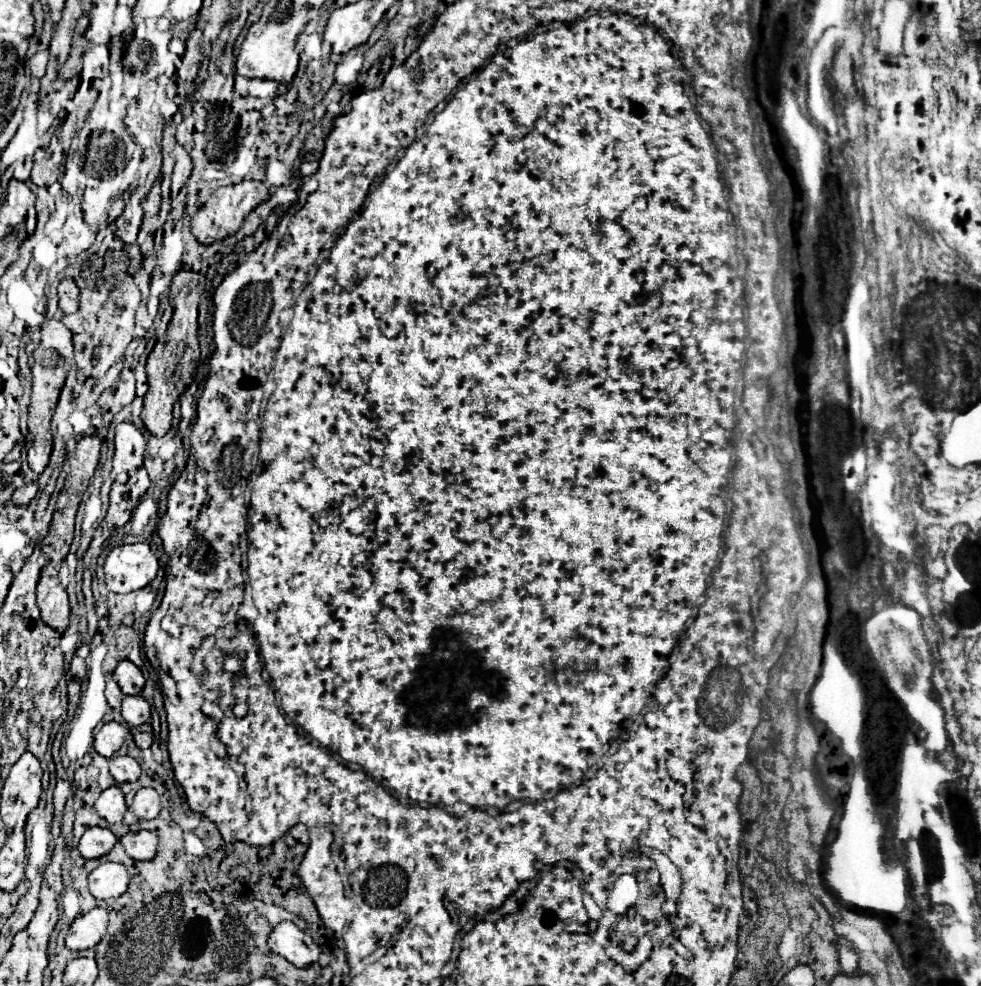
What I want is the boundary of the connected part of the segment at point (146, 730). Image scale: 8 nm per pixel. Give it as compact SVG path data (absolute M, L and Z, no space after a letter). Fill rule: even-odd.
M141 724L141 726L137 726L137 728L131 728L131 734L133 734L135 744L137 744L141 750L149 748L151 742L153 742L153 728L151 728L151 724Z

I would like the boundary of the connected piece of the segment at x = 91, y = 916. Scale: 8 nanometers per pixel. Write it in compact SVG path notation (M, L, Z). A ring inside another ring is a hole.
M93 908L91 912L79 916L71 928L69 928L69 934L65 938L65 944L71 948L71 950L85 950L85 948L95 948L101 938L105 936L107 932L107 922L109 922L109 916L107 916L107 910L103 908Z

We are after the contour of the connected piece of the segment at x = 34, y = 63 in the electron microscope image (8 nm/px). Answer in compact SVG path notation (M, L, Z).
M37 52L31 58L31 76L33 78L43 78L43 72L47 68L47 58L49 58L49 54L43 54L43 52Z

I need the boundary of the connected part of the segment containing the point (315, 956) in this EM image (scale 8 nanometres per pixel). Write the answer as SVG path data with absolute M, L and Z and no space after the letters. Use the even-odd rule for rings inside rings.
M281 922L275 926L269 938L269 948L287 958L297 968L309 968L319 962L319 946L311 940L311 936L299 930L293 922Z

